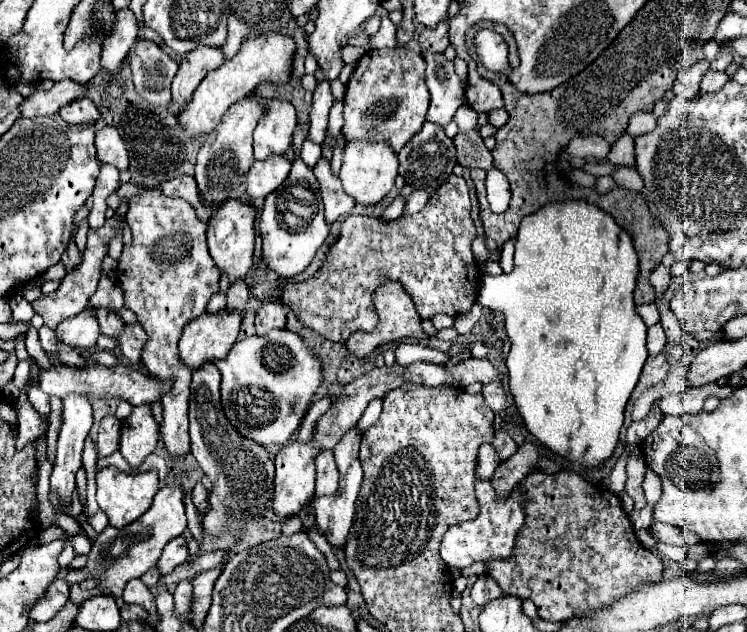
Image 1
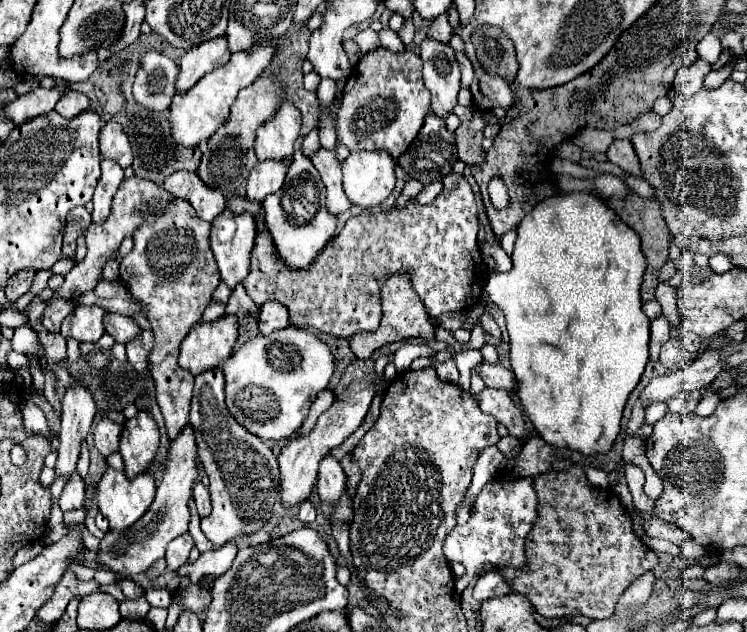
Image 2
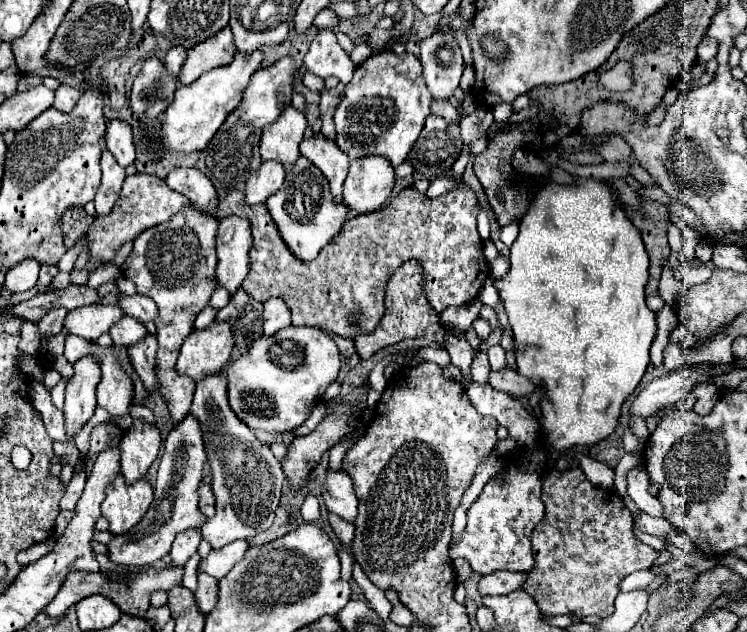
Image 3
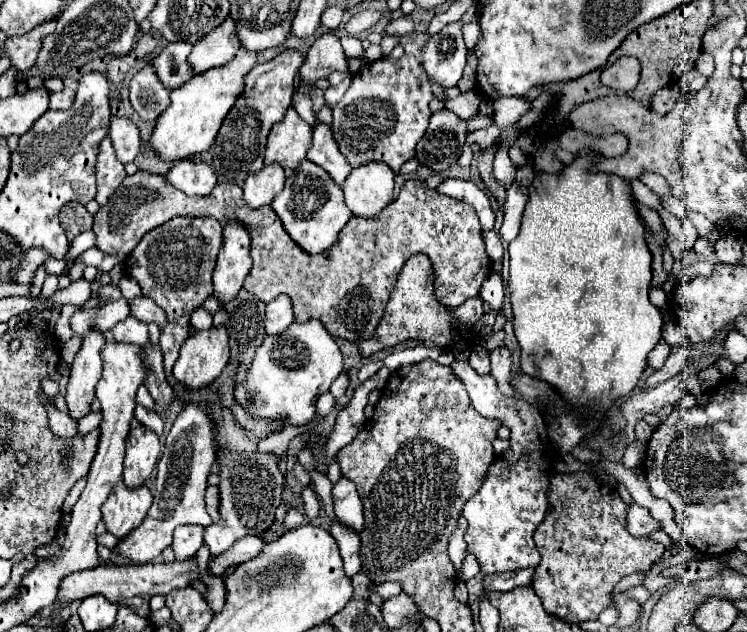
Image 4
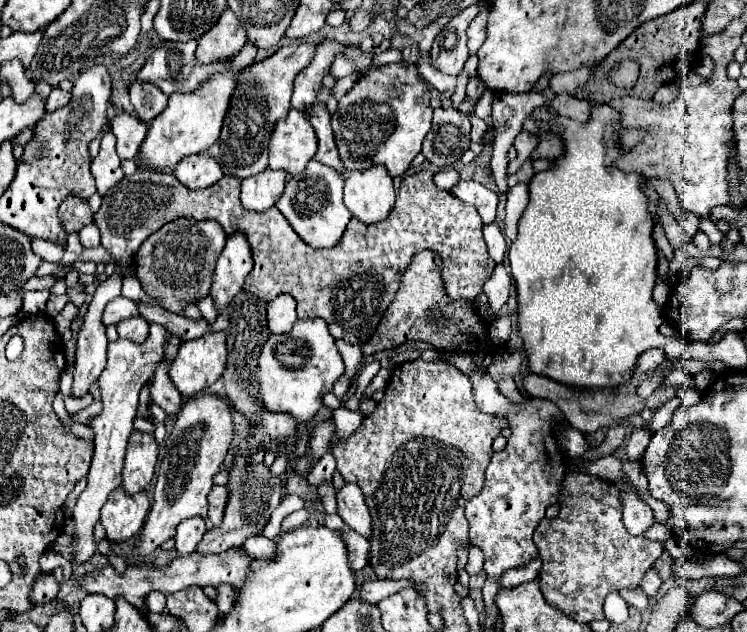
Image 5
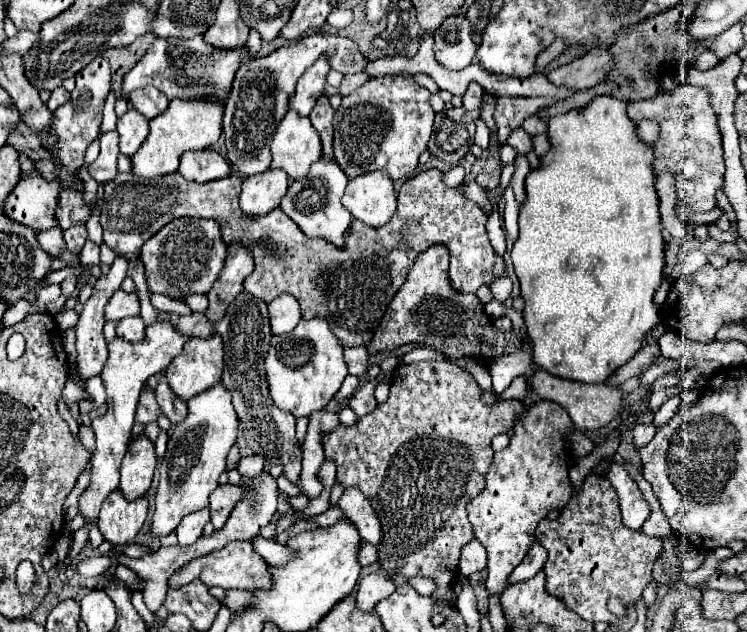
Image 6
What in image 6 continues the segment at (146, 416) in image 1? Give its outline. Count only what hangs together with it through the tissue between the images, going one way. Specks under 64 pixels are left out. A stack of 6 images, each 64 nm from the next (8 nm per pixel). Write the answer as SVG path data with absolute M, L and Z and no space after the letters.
M138 436L128 444L128 452L120 466L120 484L118 490L126 500L136 500L144 496L152 484L156 468L154 444L146 436Z

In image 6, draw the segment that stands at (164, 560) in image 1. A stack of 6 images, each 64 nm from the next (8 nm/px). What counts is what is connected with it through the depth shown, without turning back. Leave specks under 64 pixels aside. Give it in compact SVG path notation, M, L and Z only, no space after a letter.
M202 508L200 512L192 512L192 514L184 516L184 520L176 528L178 544L180 546L194 544L202 536L202 528L208 520L210 520L210 508Z

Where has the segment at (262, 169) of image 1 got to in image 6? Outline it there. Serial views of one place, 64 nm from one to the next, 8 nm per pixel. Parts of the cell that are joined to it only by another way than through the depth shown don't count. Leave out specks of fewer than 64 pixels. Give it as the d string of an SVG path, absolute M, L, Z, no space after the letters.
M266 170L242 182L240 208L248 216L266 216L280 206L288 190L288 174L284 170Z

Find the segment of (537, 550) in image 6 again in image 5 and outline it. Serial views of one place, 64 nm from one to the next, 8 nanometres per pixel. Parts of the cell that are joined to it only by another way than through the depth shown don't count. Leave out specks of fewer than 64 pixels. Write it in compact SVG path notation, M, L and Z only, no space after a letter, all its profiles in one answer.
M536 558L532 564L520 566L520 568L516 568L516 570L508 570L508 572L502 576L500 584L502 584L504 588L514 588L514 586L518 586L518 584L530 582L530 580L534 580L534 578L538 576L540 564L542 564L542 560Z

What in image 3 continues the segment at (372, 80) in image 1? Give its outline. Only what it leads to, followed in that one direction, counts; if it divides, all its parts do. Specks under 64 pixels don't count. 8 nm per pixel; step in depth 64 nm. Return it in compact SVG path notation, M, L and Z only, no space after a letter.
M384 50L372 54L356 68L354 78L346 84L344 98L334 112L336 144L350 160L384 156L396 168L408 158L412 144L418 140L424 120L430 114L430 102L432 96L424 84L422 64L414 54L404 52L396 56L394 52Z

